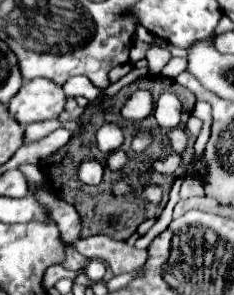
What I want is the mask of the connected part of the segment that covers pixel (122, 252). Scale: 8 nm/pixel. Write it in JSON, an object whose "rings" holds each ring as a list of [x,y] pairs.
{"rings":[[[90,236],[90,238],[84,238],[84,242],[74,244],[74,248],[90,260],[94,258],[104,260],[114,274],[132,272],[148,260],[146,250],[138,250],[128,242],[112,240],[110,236]]]}

